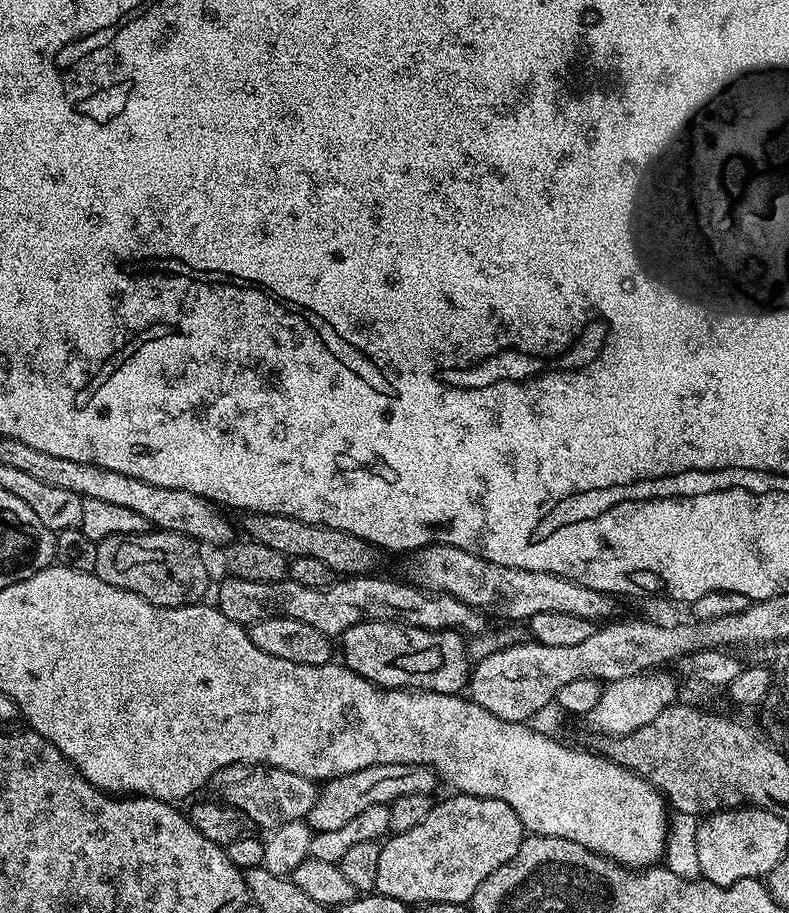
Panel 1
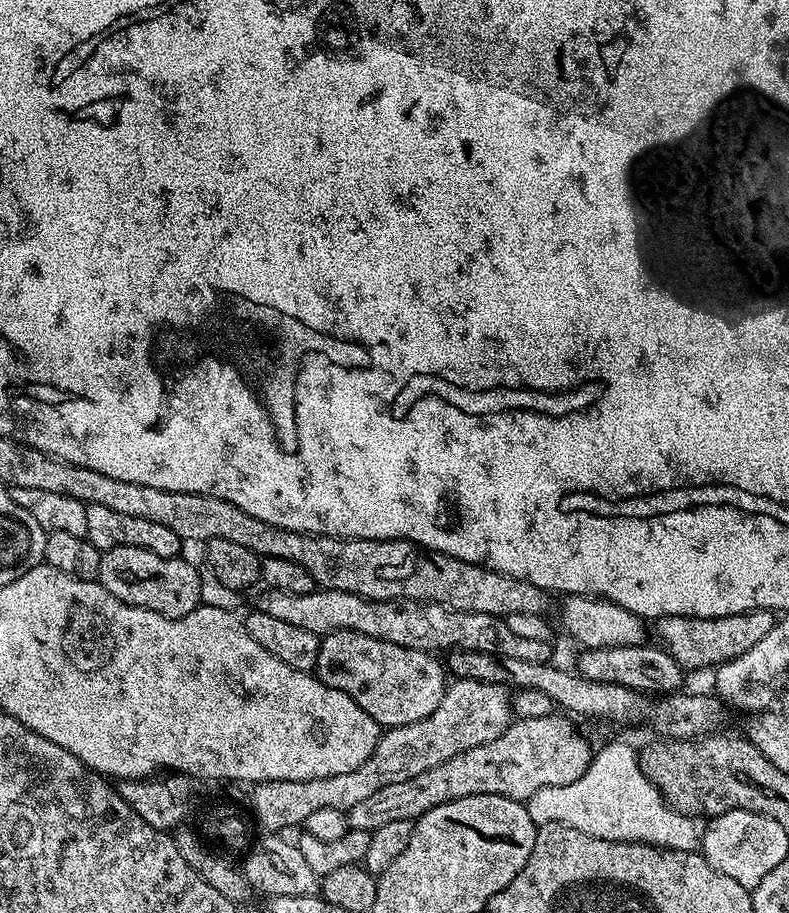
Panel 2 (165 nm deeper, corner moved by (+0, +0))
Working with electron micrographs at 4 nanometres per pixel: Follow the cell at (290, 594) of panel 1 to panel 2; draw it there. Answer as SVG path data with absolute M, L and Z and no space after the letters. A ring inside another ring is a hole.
M264 590L258 608L274 618L282 618L282 622L290 622L290 626L302 626L302 630L310 630L321 638L327 637L327 632L356 632L357 637L369 636L433 654L439 653L439 648L444 648L457 652L478 650L482 654L498 654L539 664L549 663L553 659L547 639L521 638L510 630L507 619L454 610L421 600L367 600L358 594L338 590L315 590L306 594Z

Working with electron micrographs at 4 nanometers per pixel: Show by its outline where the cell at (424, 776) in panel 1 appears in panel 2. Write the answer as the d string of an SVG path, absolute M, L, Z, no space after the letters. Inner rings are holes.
M559 715L529 720L513 719L498 738L482 746L474 746L474 750L454 754L454 758L442 762L442 766L434 766L434 770L426 770L426 774L418 774L418 778L402 782L398 786L399 819L415 821L434 810L434 806L474 794L498 794L526 802L546 786L566 786L566 782L574 782L576 775L588 768L594 748L574 736L571 726L563 720L565 717ZM556 740L560 741L556 744Z

